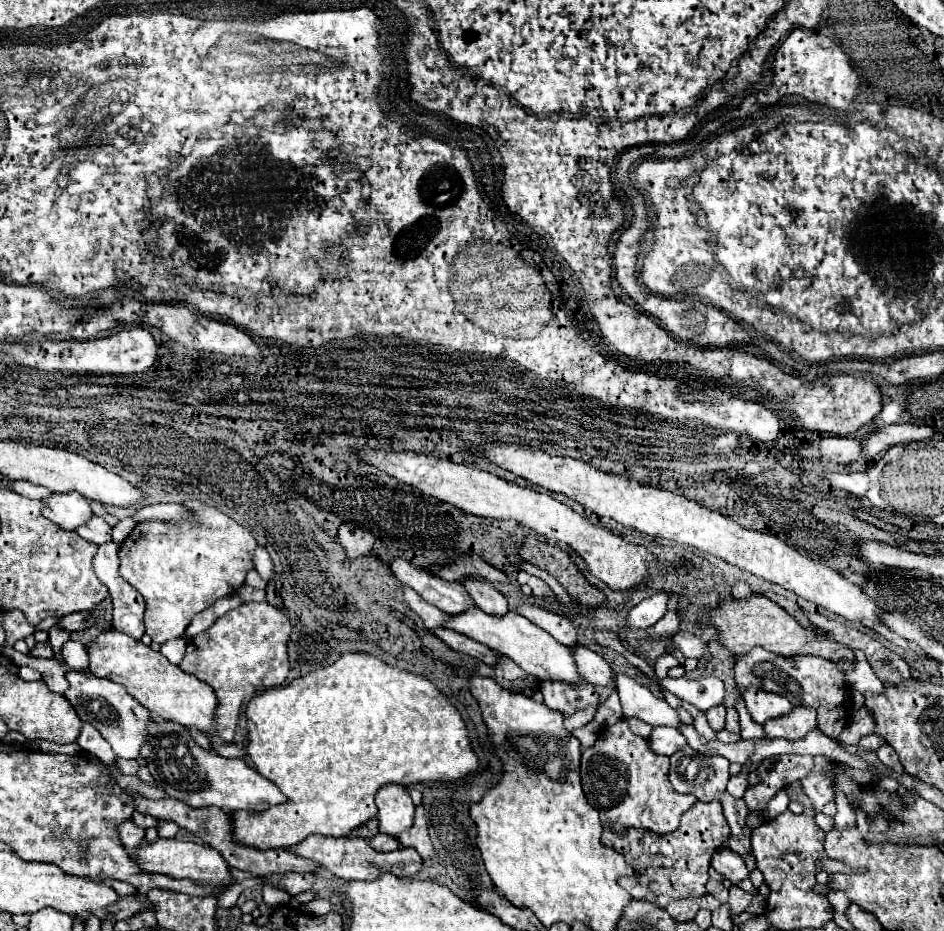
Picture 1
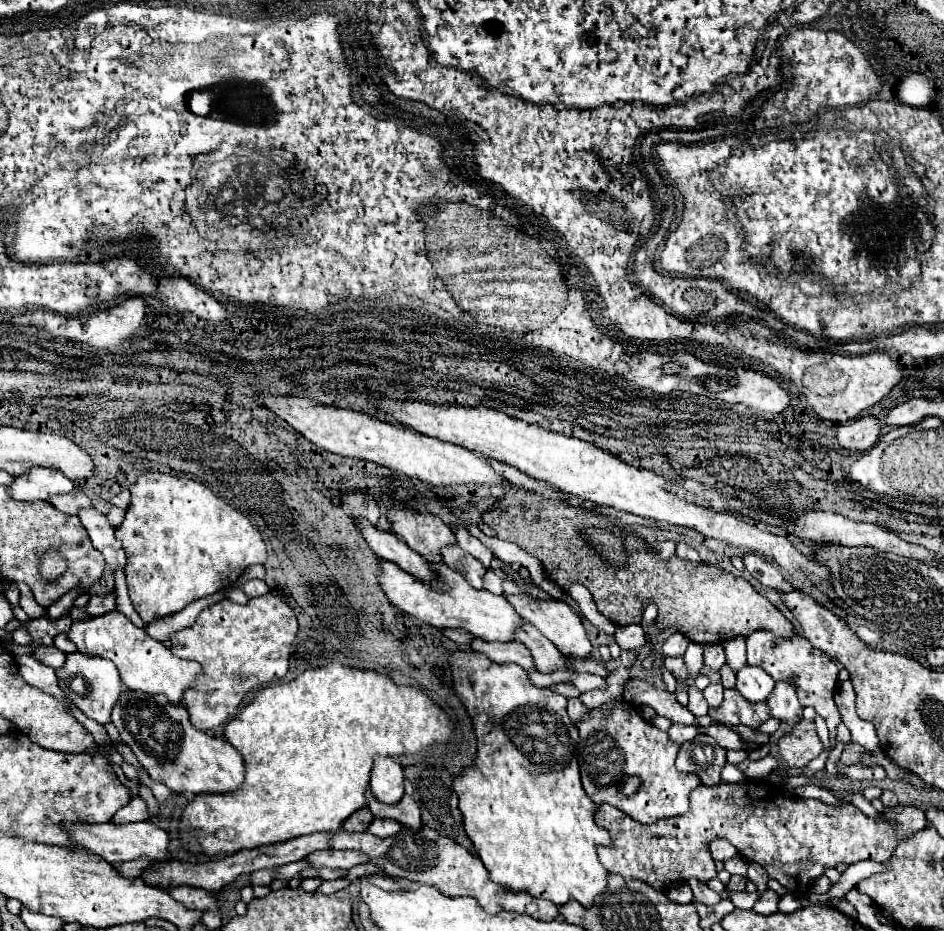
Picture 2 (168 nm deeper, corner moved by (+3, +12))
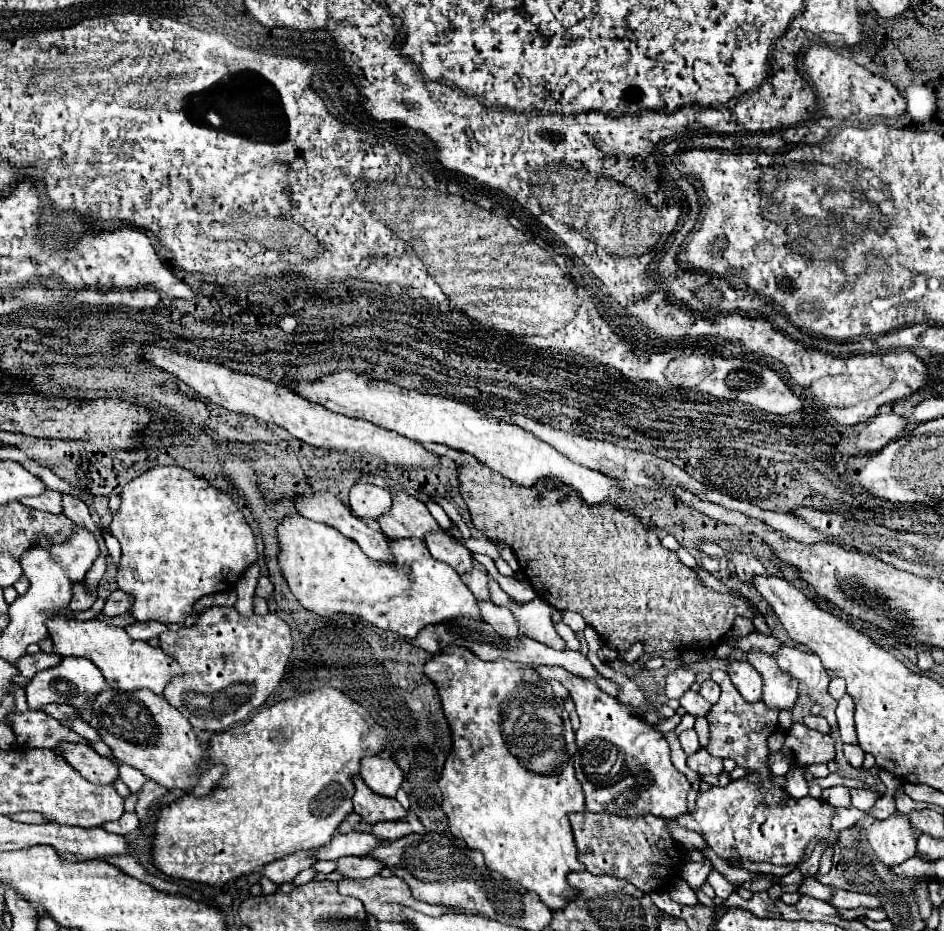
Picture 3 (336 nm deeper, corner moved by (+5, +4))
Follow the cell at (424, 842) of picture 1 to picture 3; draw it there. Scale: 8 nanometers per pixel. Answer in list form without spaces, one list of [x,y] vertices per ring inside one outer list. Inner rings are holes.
[[[354,775],[354,787],[356,793],[352,797],[354,803],[354,813],[358,813],[360,817],[367,823],[380,823],[382,821],[398,821],[406,817],[406,809],[390,797],[382,797],[376,795],[374,791],[370,791],[366,787],[366,783],[360,779],[360,775]]]

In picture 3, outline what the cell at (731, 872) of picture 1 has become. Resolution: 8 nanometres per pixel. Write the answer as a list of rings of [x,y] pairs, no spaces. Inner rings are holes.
[[[668,823],[668,831],[672,831],[672,839],[676,839],[676,843],[686,849],[686,851],[694,851],[694,849],[702,849],[706,845],[706,841],[696,833],[690,831],[686,827],[680,827],[676,823]]]

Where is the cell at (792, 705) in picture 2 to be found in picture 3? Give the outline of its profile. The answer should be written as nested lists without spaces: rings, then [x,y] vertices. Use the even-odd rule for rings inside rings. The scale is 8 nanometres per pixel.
[[[750,649],[748,653],[748,663],[760,673],[762,677],[762,699],[768,707],[776,707],[780,711],[790,709],[796,703],[798,697],[798,683],[796,679],[792,679],[792,675],[784,675],[784,671],[780,671],[780,667],[776,667],[776,661],[772,659],[772,655],[758,651],[758,649]]]

